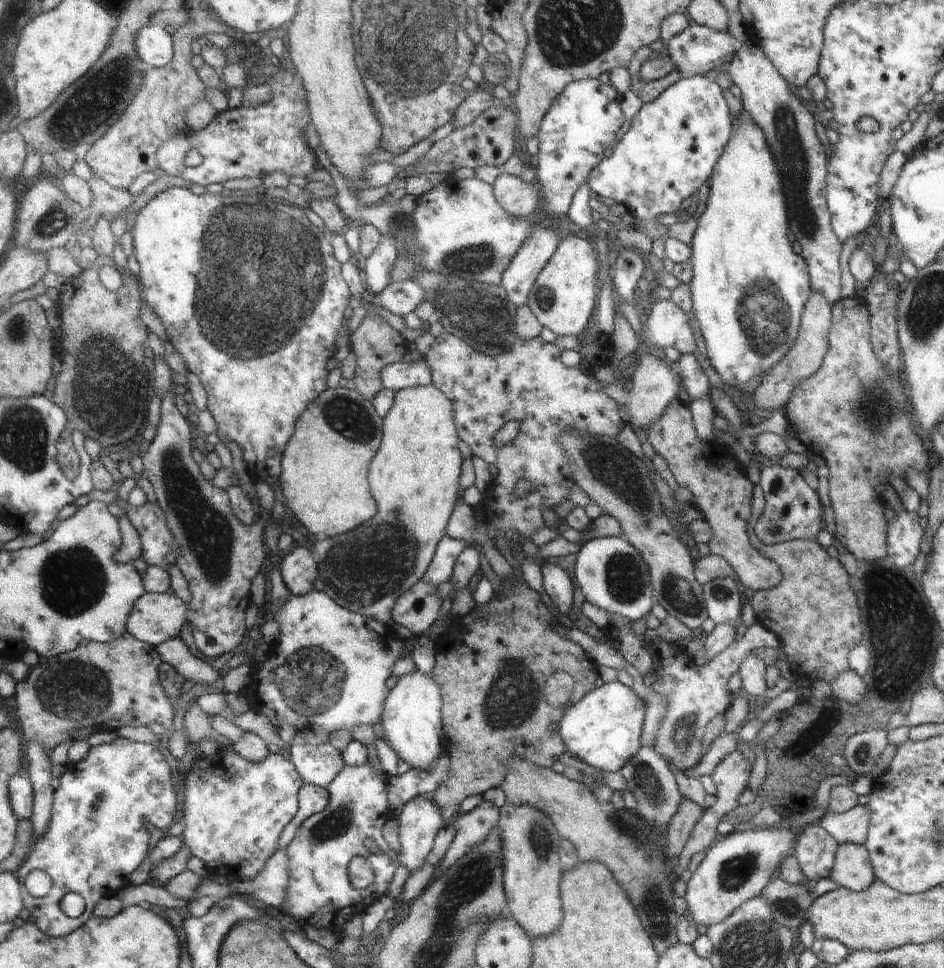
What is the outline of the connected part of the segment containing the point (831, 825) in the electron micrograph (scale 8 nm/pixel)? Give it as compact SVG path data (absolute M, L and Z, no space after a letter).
M858 804L843 813L826 813L821 818L820 824L838 844L851 842L864 845L870 819L869 808L866 805Z

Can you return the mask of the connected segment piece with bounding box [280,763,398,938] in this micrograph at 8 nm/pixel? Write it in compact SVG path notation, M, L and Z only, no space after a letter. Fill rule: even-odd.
M369 763L353 767L345 765L327 789L331 794L327 807L304 820L286 848L289 887L280 911L293 916L297 929L313 924L342 938L342 924L352 916L356 906L362 913L368 905L386 895L398 862L391 859L392 853L382 836L382 826L392 816L388 814L386 782L372 772L372 766ZM366 838L372 838L378 844L380 854L370 852L363 843ZM358 855L369 859L375 874L374 880L361 891L352 885L348 869Z

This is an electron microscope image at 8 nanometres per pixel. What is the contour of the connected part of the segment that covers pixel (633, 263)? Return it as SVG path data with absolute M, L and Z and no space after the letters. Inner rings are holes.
M624 249L616 258L609 281L613 282L621 299L632 302L638 280L644 274L644 260L634 249Z

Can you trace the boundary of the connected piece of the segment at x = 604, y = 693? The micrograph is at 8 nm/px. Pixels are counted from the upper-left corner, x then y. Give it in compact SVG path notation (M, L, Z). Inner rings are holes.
M618 681L605 682L602 686L591 690L577 703L570 704L565 709L564 717L558 721L559 737L565 742L567 752L588 764L588 767L598 768L603 772L614 772L624 768L640 749L640 732L644 722L644 701L632 694L631 688Z

